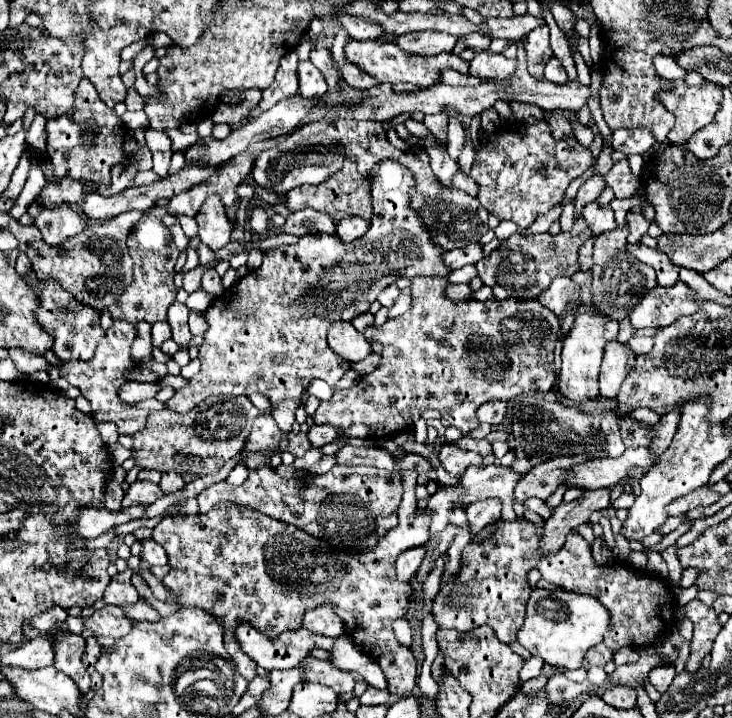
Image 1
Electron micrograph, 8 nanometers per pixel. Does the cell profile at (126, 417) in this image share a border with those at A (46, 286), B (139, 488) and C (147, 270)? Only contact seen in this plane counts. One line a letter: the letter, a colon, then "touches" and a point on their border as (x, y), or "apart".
A: touches (90, 357)
B: apart
C: touches (125, 320)

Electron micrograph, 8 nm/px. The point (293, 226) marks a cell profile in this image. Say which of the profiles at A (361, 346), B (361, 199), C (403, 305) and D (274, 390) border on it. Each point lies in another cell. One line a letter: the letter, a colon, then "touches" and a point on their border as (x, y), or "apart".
A: apart
B: touches (317, 211)
C: apart
D: touches (317, 234)

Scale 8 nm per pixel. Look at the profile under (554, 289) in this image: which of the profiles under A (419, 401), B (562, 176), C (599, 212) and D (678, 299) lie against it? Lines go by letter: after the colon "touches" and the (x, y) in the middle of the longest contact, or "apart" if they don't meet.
A: touches (547, 308)
B: apart
C: apart
D: apart

